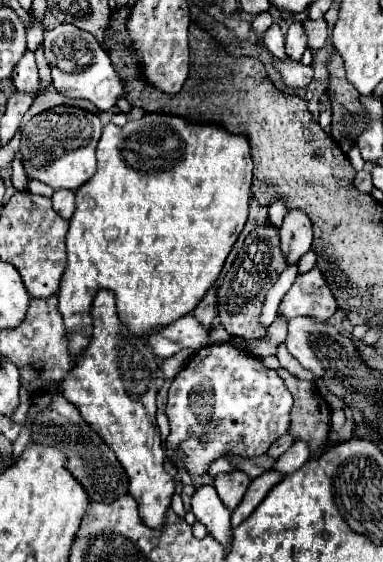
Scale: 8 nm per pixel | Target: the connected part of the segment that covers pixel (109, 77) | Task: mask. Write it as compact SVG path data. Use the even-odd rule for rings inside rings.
M62 23L44 33L44 47L46 61L52 69L52 81L58 93L74 99L88 99L100 111L108 111L116 105L116 99L124 95L122 81L116 75L108 53L102 49L92 33L78 29L74 23Z

